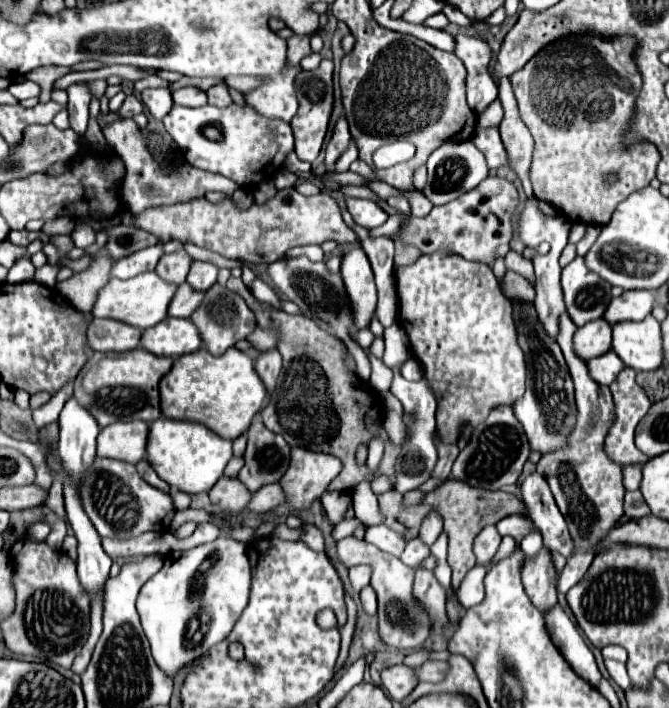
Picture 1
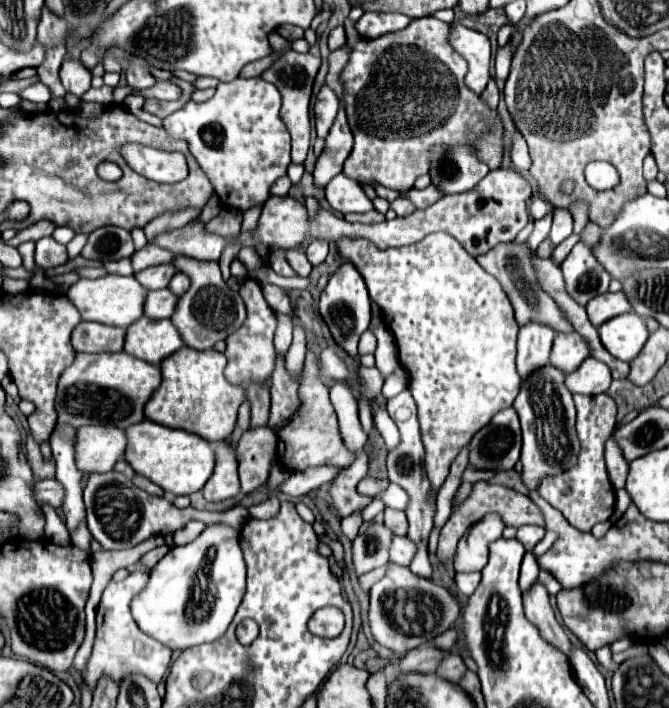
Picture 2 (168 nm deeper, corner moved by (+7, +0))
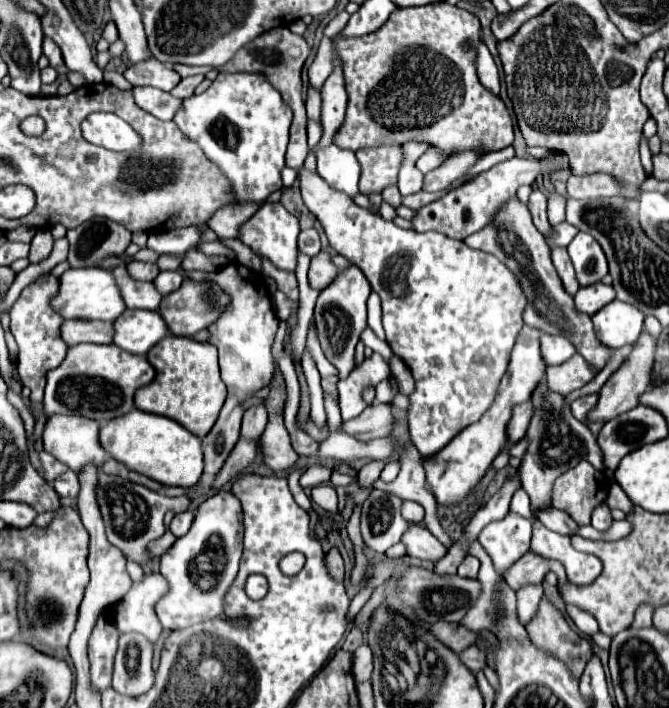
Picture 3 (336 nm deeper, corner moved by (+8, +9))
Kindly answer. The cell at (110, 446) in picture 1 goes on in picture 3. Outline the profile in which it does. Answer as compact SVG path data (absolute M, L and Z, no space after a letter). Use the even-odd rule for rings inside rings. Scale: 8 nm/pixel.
M56 414L56 416L48 418L42 440L44 440L44 450L46 452L50 452L60 462L64 462L76 474L80 474L86 464L102 466L104 460L108 458L106 450L100 444L98 434L100 434L100 424L94 422L94 420L90 420L90 418L82 418L82 416L60 416L60 414Z

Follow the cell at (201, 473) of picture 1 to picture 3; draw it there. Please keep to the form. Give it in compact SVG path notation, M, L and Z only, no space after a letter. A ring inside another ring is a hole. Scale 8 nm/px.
M134 408L122 418L114 418L108 424L104 424L100 430L100 440L104 450L112 458L118 458L128 468L140 474L148 474L148 478L154 478L164 486L190 488L202 476L204 468L202 440L188 432L184 426L180 426L176 420L170 420L166 416L148 414Z

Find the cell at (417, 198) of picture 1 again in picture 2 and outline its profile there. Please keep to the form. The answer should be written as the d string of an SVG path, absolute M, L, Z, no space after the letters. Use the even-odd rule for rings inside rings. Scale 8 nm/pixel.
M429 185L427 189L411 189L409 191L409 199L417 205L417 209L425 209L429 205L433 205L435 201L439 201L443 197L443 191L439 191L435 185Z

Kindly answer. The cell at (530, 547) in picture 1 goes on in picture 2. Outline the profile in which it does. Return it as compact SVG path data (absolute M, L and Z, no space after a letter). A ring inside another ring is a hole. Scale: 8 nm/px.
M527 553L525 559L523 559L523 563L521 563L521 577L519 577L521 593L529 591L535 585L537 575L539 575L539 565L535 563L535 555L533 553Z

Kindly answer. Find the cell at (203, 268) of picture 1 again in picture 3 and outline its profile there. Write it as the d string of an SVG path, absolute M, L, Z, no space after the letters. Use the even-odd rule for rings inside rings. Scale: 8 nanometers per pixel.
M176 270L176 272L160 272L158 278L154 280L154 286L158 288L160 294L166 296L166 294L178 290L180 284L182 284L182 280L184 280L184 272L182 270Z

